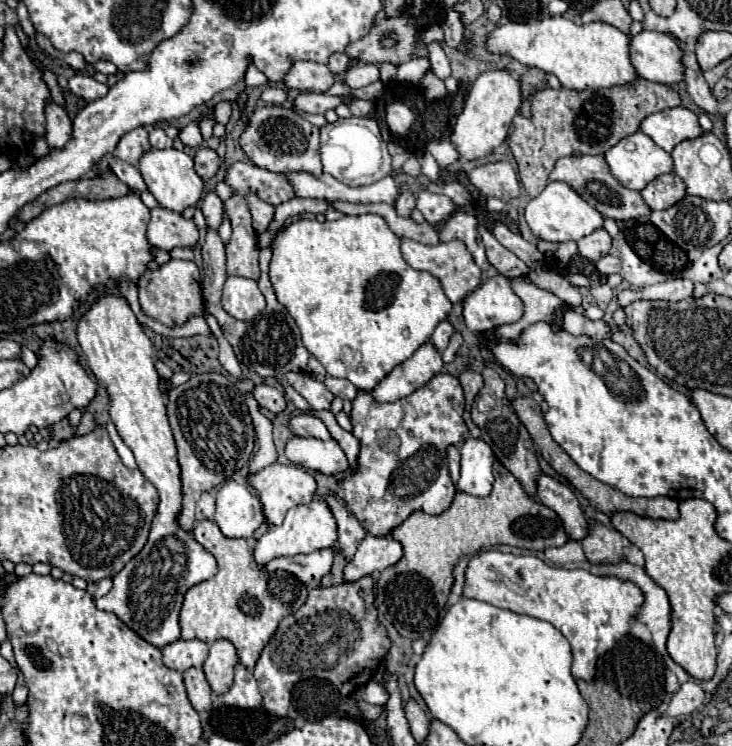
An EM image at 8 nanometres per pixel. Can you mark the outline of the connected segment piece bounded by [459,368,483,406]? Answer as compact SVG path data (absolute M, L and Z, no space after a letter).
M465 368L465 370L459 374L459 382L461 382L463 390L465 390L467 406L471 406L473 400L475 400L475 396L477 396L477 392L479 392L479 384L483 384L483 382L481 382L481 374L477 374L477 372Z

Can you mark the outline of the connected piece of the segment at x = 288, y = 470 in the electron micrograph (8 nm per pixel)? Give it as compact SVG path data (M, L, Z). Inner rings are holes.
M271 464L255 474L247 474L247 484L255 488L255 492L259 494L259 500L263 504L263 510L265 510L265 518L269 524L273 526L279 526L285 518L285 512L297 504L307 504L313 500L315 496L315 480L311 474L307 474L303 468L295 466L295 464Z

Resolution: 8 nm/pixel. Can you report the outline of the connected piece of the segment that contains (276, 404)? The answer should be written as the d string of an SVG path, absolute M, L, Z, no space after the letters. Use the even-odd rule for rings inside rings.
M267 384L255 386L255 388L253 388L253 398L259 402L261 408L267 408L267 410L273 412L273 414L279 414L279 412L283 412L283 410L287 408L283 394L281 394L277 388L267 386Z

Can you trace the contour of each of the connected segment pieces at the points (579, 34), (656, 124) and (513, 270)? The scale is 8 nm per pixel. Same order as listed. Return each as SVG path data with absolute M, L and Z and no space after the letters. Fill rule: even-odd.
M549 16L533 22L533 26L529 22L511 22L505 26L497 26L487 42L491 52L509 54L525 66L555 74L561 84L573 90L629 86L637 82L639 74L631 64L629 44L629 36L605 22L591 22L579 26L563 16Z
M683 106L647 116L641 122L641 132L645 132L657 146L667 152L671 152L683 140L693 140L703 134L695 112Z
M479 224L479 234L481 234L481 240L483 240L483 244L485 244L487 260L489 260L489 264L491 264L497 272L501 272L501 274L507 276L507 278L515 278L515 276L527 274L527 266L525 266L513 252L509 252L507 248L503 248L503 246L495 240L495 236L493 236L483 224Z

